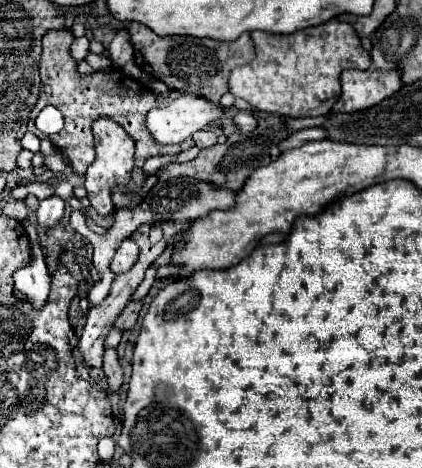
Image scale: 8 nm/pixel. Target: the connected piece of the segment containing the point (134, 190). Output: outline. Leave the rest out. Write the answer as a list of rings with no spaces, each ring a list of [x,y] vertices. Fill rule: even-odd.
[[[68,28],[64,30],[50,30],[44,34],[42,38],[42,60],[40,60],[40,78],[42,78],[42,92],[40,98],[32,110],[32,116],[28,120],[28,130],[40,138],[40,140],[50,140],[72,164],[74,172],[84,176],[88,164],[94,162],[94,134],[92,134],[92,122],[98,118],[112,118],[114,122],[120,122],[120,126],[132,136],[132,140],[136,142],[136,166],[134,166],[134,178],[132,184],[128,186],[128,190],[122,192],[114,192],[114,208],[122,210],[122,208],[134,208],[140,202],[136,200],[136,196],[140,194],[140,188],[146,182],[146,174],[144,174],[144,162],[152,156],[175,155],[187,150],[195,145],[192,138],[186,139],[180,144],[162,145],[154,142],[154,138],[150,136],[150,132],[144,126],[144,116],[148,110],[156,108],[156,94],[146,88],[144,84],[136,82],[134,78],[126,76],[120,70],[112,70],[112,72],[94,72],[92,76],[82,76],[76,70],[76,60],[70,56],[70,44],[72,44],[72,32]],[[52,104],[56,106],[62,114],[64,114],[64,128],[54,134],[54,136],[44,136],[40,130],[36,130],[35,121],[38,112],[46,106]]]

